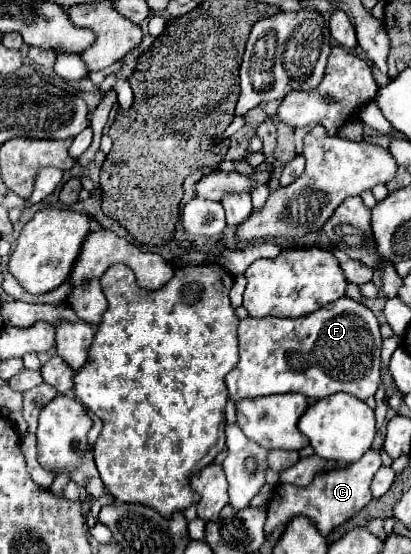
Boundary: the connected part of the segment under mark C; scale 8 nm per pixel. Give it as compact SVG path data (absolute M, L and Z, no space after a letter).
M369 449L359 461L351 463L345 469L331 469L331 471L323 471L323 473L315 475L315 479L307 487L277 485L275 495L269 501L269 509L267 509L265 535L269 537L271 531L279 523L287 523L297 515L311 519L323 535L329 535L335 527L339 527L341 523L345 523L347 519L357 515L373 499L369 485L379 467L381 467L381 455L373 449Z

